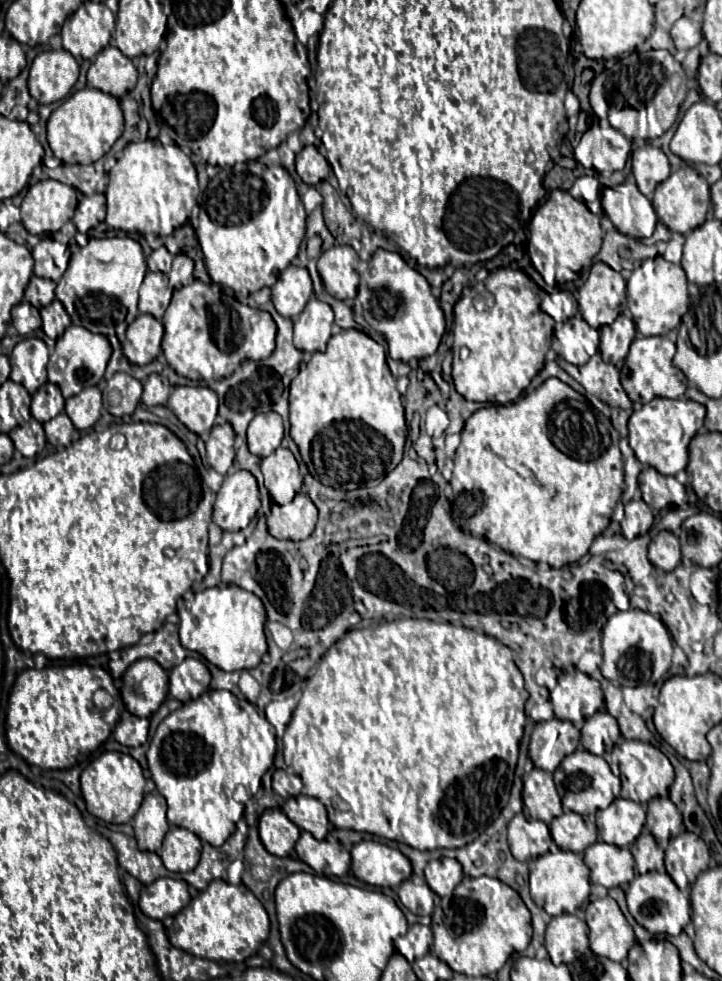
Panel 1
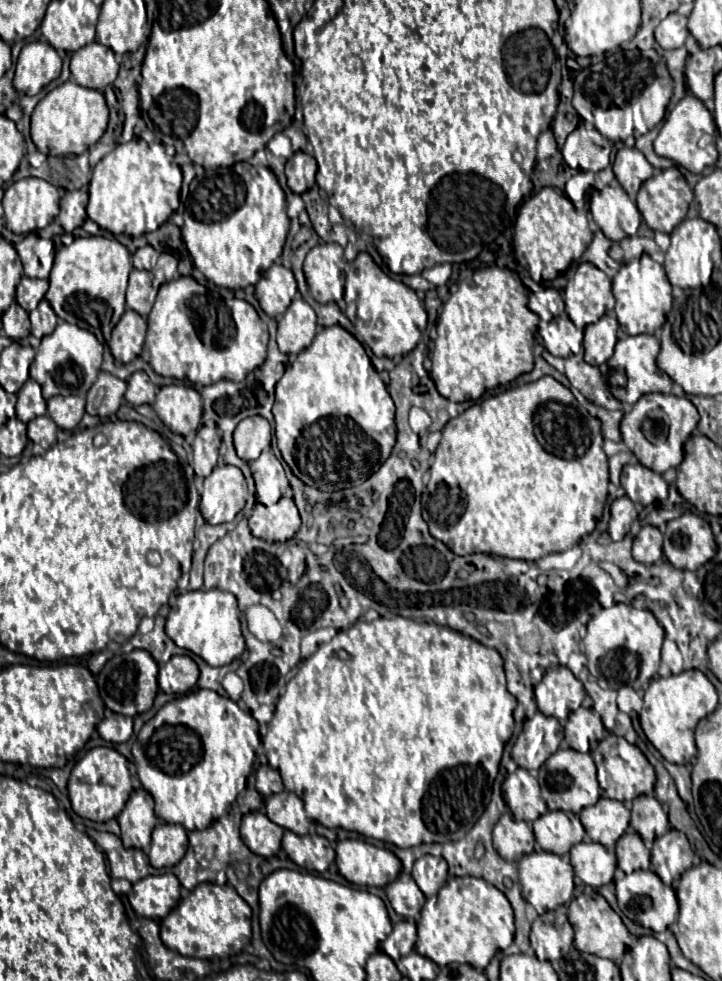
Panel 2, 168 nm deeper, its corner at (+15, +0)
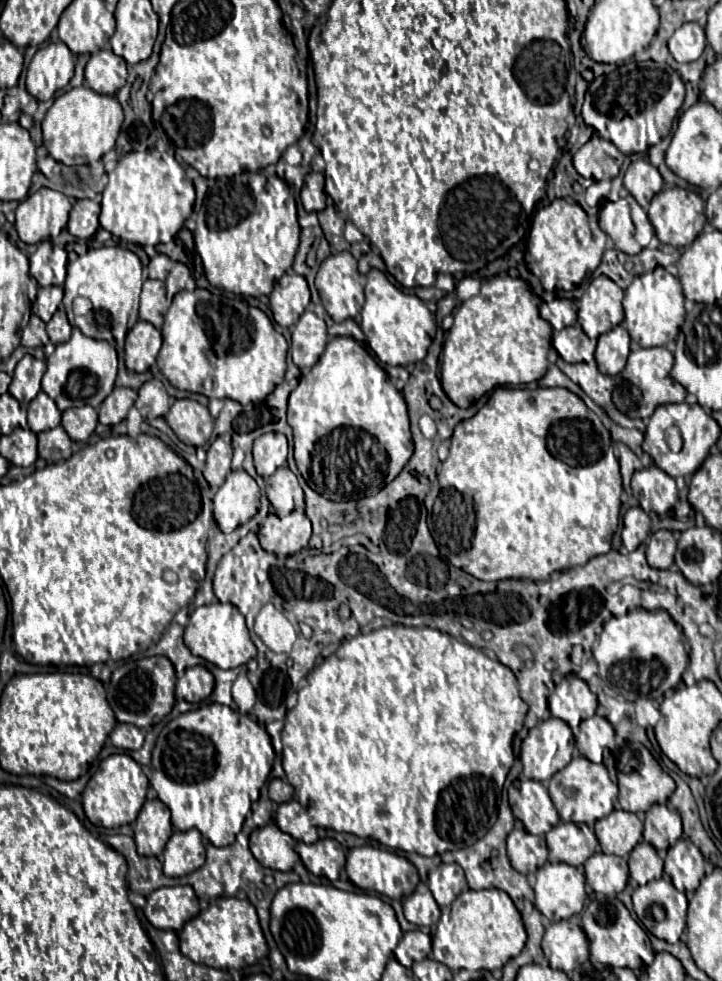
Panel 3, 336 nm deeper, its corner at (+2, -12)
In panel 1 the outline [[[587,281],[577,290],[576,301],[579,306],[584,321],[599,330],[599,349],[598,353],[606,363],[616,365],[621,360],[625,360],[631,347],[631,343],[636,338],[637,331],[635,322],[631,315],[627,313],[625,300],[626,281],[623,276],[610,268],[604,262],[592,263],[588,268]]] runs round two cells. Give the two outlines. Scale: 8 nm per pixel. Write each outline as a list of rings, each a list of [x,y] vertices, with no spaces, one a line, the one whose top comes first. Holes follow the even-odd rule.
[[[604,262],[592,263],[587,274],[587,281],[577,290],[576,301],[584,321],[599,329],[627,312],[626,281]]]
[[[629,313],[619,314],[615,321],[599,328],[599,349],[598,353],[606,363],[616,365],[625,360],[636,338],[637,331],[635,322]]]

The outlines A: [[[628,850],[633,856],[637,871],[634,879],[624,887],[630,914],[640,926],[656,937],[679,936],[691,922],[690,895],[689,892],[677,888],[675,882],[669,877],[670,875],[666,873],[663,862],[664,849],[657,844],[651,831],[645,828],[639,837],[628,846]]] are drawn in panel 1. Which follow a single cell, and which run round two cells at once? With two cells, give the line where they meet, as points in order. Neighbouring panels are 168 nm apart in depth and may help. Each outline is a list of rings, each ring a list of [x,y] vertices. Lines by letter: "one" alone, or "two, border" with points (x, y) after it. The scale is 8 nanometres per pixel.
A: two, border (664, 871), (652, 870), (637, 874)

